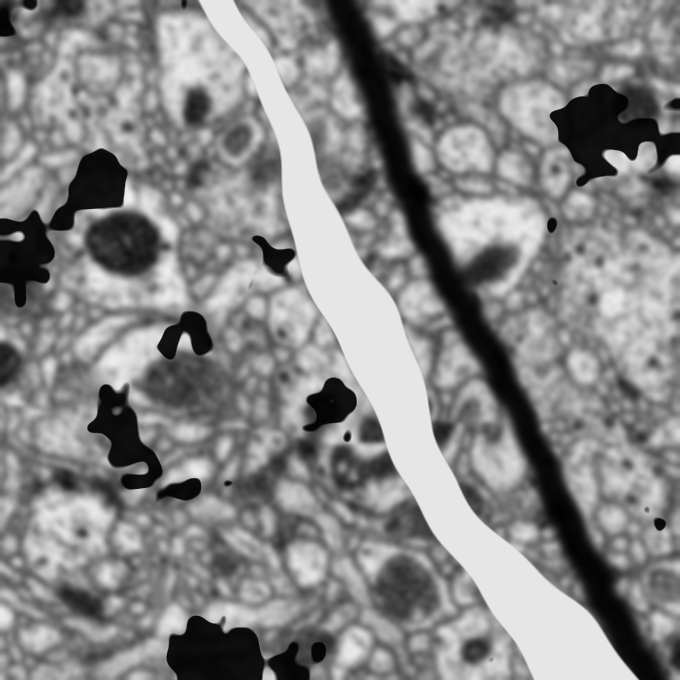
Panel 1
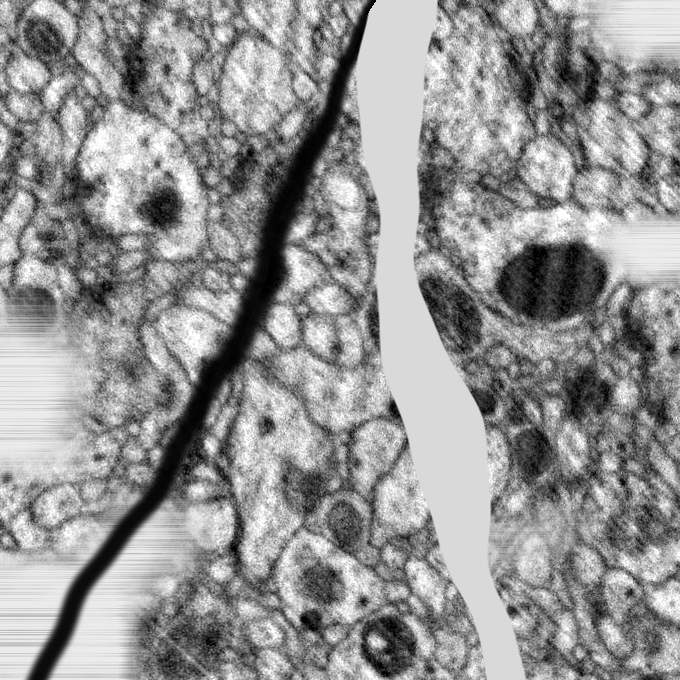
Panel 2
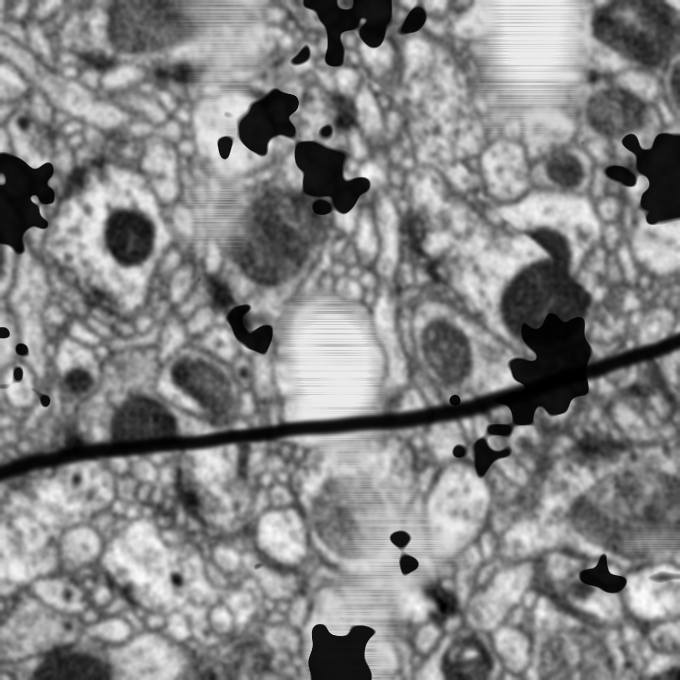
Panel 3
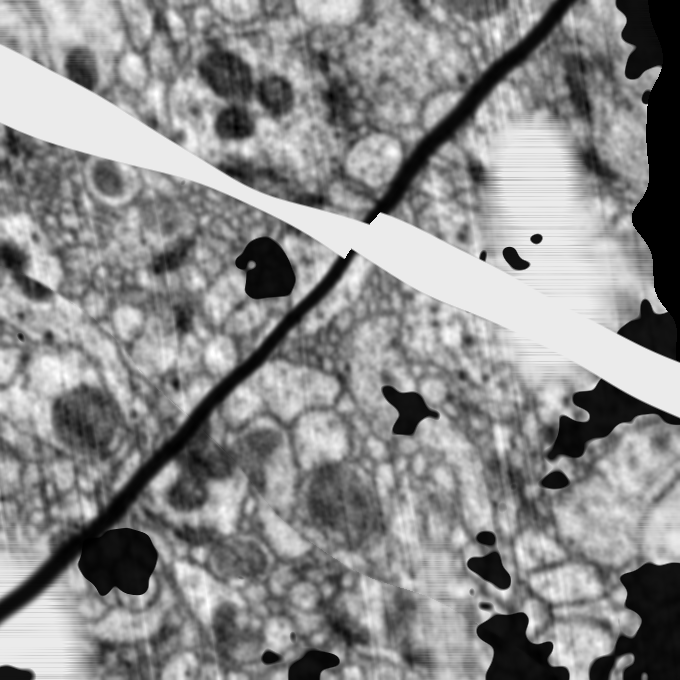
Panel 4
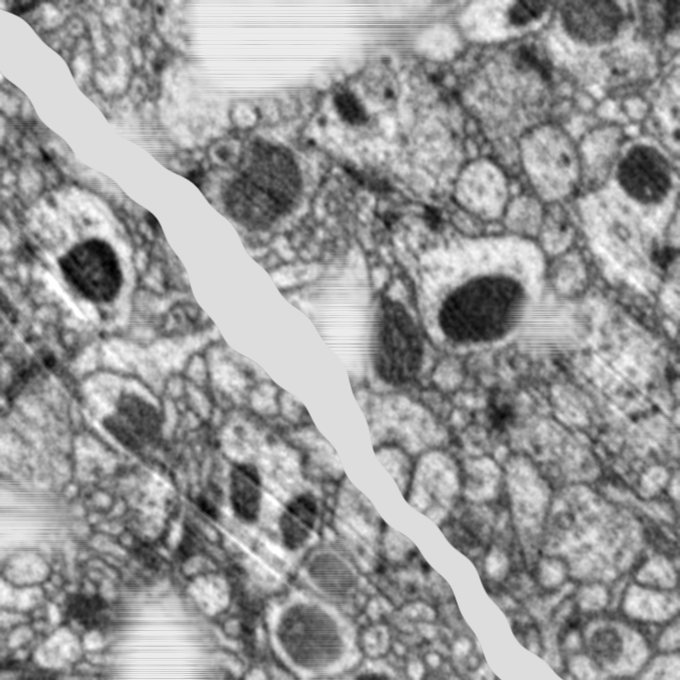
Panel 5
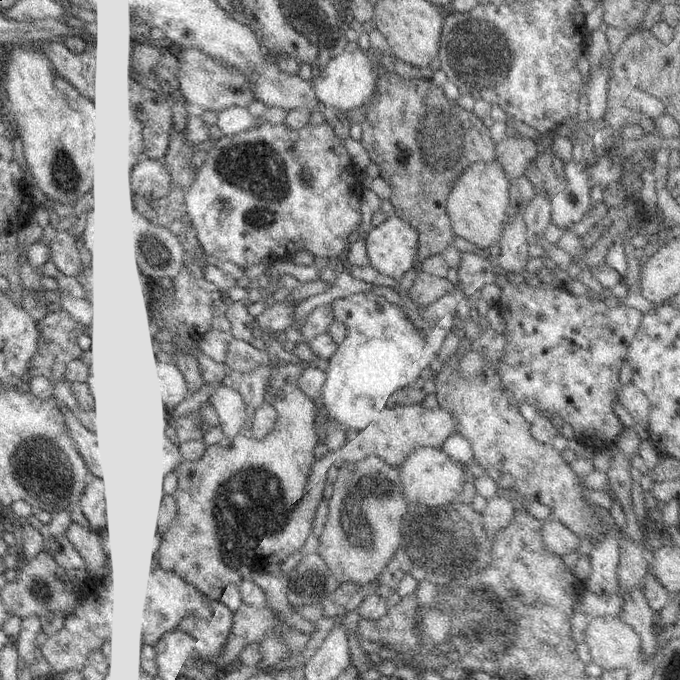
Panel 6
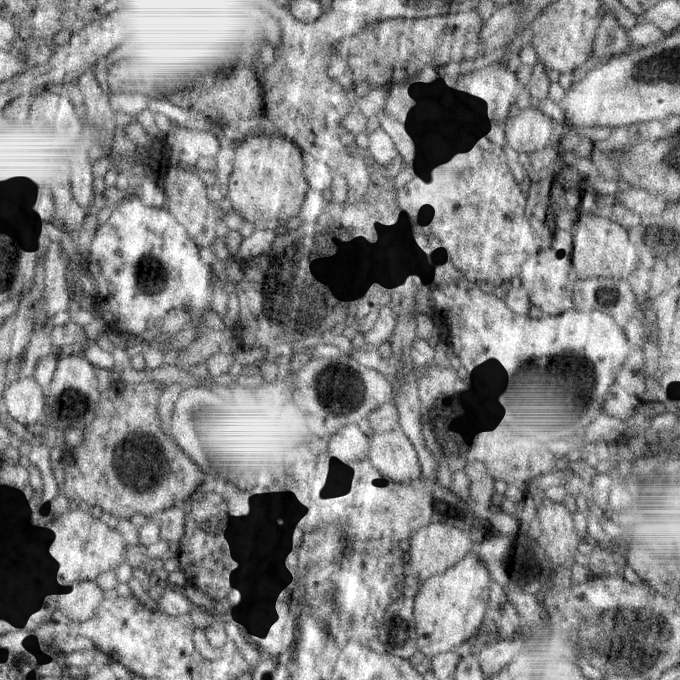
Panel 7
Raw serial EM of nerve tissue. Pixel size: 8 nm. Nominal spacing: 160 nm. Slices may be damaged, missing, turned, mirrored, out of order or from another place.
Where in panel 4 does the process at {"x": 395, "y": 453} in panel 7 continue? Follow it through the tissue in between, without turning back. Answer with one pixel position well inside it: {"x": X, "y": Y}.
{"x": 222, "y": 354}

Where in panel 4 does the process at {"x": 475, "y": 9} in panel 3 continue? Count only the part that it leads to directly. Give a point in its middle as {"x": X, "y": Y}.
{"x": 290, "y": 28}

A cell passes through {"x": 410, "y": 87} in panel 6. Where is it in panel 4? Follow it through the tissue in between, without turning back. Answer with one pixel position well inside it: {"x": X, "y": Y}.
{"x": 397, "y": 54}

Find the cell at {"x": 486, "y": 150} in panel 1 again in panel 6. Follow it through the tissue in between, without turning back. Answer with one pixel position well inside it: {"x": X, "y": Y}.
{"x": 390, "y": 247}

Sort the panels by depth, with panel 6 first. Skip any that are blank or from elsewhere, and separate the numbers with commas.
6, 4, 1, 5, 2, 7, 3

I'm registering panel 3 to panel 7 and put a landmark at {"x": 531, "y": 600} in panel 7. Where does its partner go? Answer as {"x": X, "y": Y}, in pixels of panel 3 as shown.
{"x": 536, "y": 483}

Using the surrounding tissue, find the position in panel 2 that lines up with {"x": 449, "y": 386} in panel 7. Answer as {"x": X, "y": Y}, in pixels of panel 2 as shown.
{"x": 445, "y": 276}

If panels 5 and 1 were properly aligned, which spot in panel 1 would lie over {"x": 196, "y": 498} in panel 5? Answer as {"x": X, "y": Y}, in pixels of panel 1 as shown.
{"x": 304, "y": 449}

